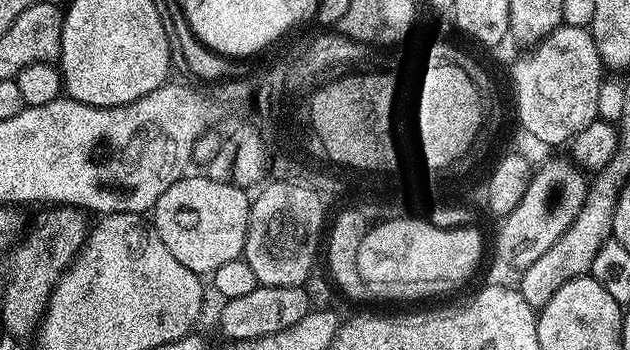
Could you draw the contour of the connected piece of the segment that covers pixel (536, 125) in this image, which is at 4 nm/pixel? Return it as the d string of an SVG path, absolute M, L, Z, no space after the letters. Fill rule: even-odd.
M563 24L559 29L556 29L539 42L535 47L529 48L527 52L520 56L520 65L516 67L516 83L519 86L520 97L520 112L522 114L522 122L528 125L533 133L536 133L537 140L545 139L550 147L557 147L563 143L571 142L572 138L576 137L586 127L590 127L590 123L594 123L601 116L600 113L600 84L604 81L604 73L606 74L606 66L603 61L600 60L600 52L596 46L596 40L593 39L591 32L588 29L579 29L573 25Z

